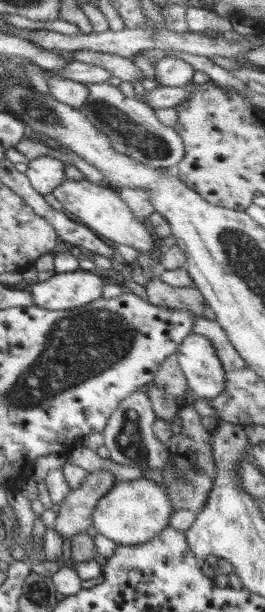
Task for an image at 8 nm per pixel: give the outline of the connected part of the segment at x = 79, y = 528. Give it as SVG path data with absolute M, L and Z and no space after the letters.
M109 471L88 473L85 482L75 490L70 490L63 502L60 502L59 514L54 529L64 538L85 533L93 524L92 514L97 501L117 480Z

